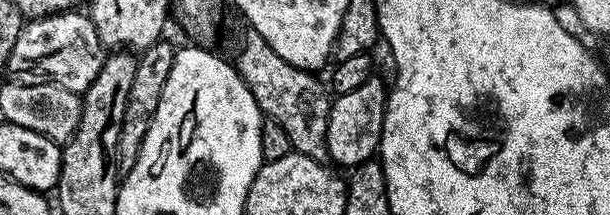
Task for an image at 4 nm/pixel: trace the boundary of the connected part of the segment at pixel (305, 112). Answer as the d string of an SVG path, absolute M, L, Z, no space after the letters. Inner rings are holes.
M246 31L245 41L237 52L235 67L243 82L251 90L257 107L268 119L279 122L283 130L287 130L289 143L305 156L316 157L325 152L325 135L329 125L329 110L331 96L316 79L314 73L306 72L303 68L291 66L258 32ZM329 95L329 96L328 96ZM319 152L319 153L317 153Z

